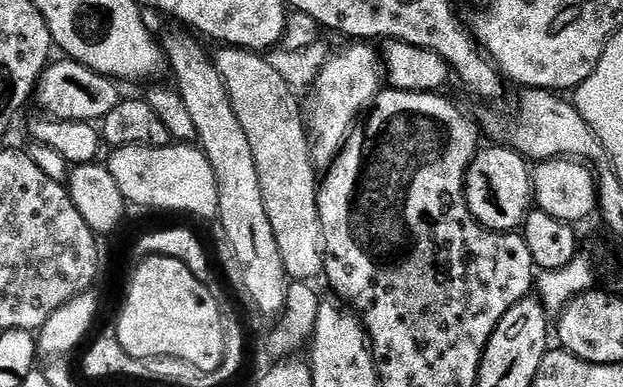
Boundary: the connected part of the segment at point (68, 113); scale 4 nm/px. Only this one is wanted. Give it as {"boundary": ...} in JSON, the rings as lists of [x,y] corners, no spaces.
{"boundary":[[[69,57],[59,60],[59,63],[51,62],[42,72],[36,88],[36,103],[38,99],[39,105],[50,114],[47,116],[51,120],[94,125],[112,113],[112,109],[116,109],[120,94],[118,95],[119,84],[115,80],[88,69],[82,63],[75,63]]]}

